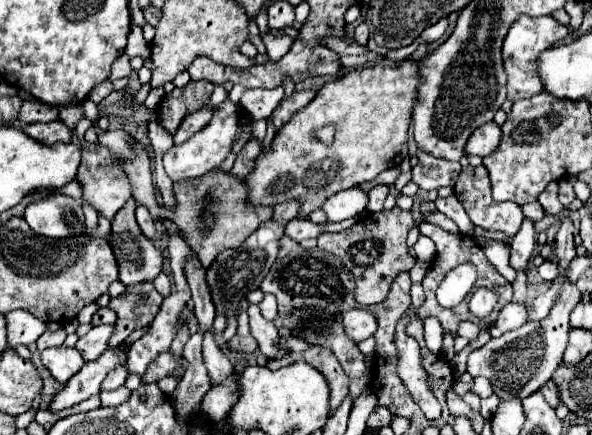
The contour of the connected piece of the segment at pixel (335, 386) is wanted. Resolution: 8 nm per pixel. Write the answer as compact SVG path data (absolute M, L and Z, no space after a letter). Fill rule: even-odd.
M314 346L314 348L310 348L306 352L298 352L298 354L290 352L288 356L274 360L274 362L268 362L266 366L271 370L278 370L278 368L290 366L294 362L308 362L326 378L326 382L330 386L330 412L328 412L328 416L334 416L334 412L342 404L342 400L348 396L348 378L342 372L342 366L338 364L336 356L328 348Z

